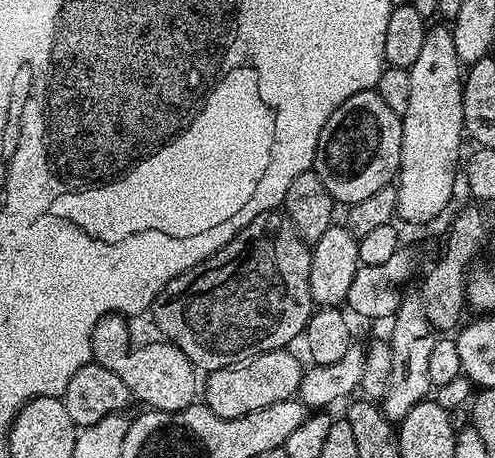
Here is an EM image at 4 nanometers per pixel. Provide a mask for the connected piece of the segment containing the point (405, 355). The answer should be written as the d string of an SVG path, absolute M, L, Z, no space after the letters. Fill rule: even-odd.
M404 295L399 302L399 309L393 317L395 325L391 328L389 343L393 350L393 370L391 378L385 385L381 407L388 420L402 422L407 414L421 401L432 395L433 385L430 378L429 362L437 339L437 330L429 322L423 305L422 295Z

